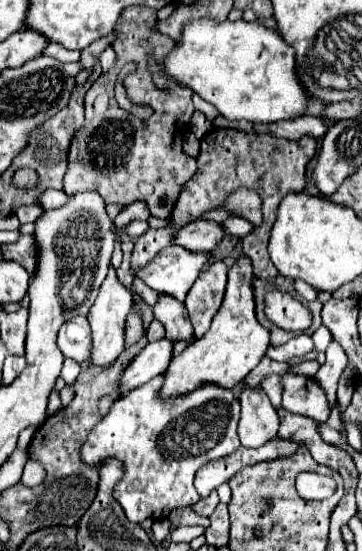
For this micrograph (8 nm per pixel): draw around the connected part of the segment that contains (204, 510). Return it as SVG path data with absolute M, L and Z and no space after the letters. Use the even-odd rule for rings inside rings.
M213 492L211 496L207 496L207 498L201 498L197 504L193 504L191 508L195 510L195 514L199 514L199 516L211 516L211 512L215 510L215 506L217 506L217 502L219 502L219 498L217 498L217 492Z

